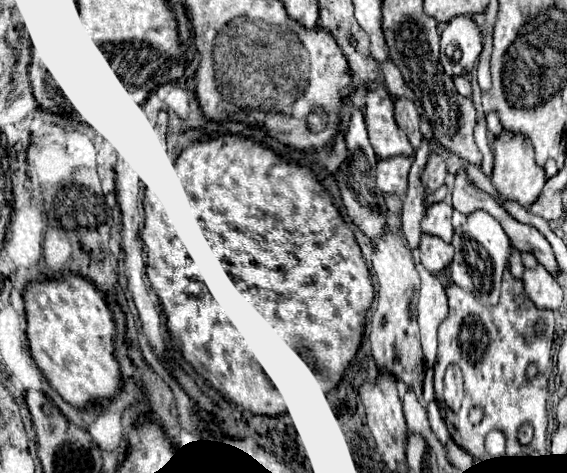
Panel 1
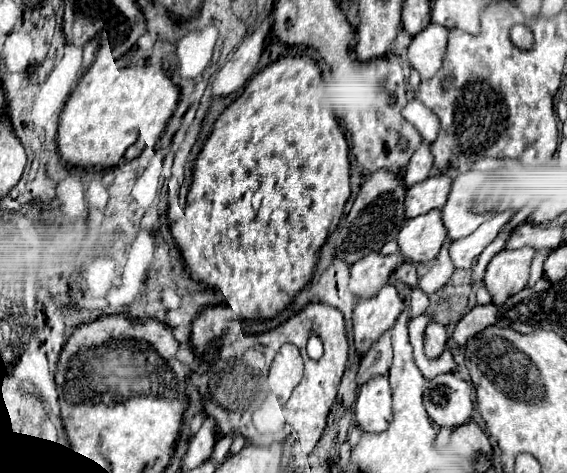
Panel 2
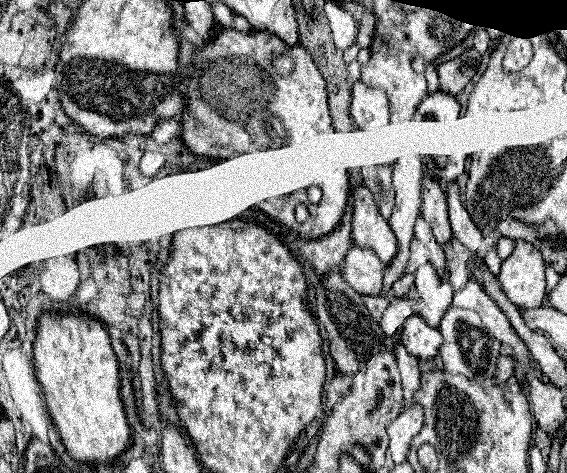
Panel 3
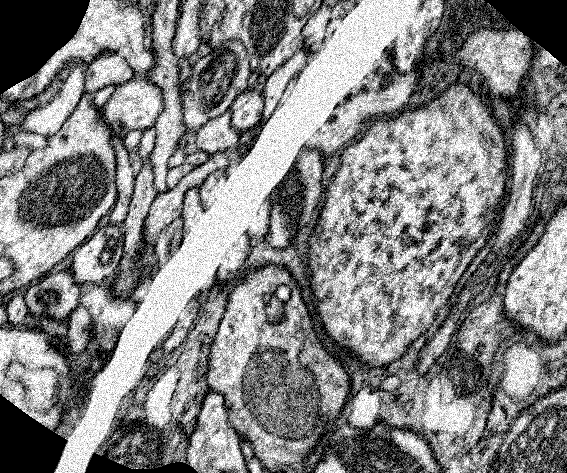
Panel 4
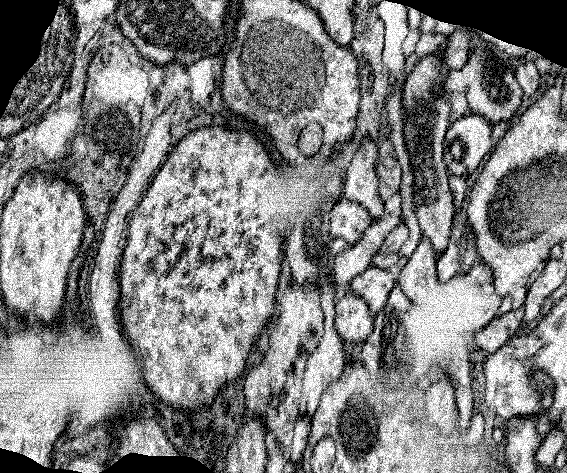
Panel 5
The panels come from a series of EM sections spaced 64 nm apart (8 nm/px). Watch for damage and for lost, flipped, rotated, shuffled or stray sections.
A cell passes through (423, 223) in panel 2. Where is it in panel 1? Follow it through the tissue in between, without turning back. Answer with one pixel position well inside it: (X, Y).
(438, 221)

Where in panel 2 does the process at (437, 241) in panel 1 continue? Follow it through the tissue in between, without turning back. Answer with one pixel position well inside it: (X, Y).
(425, 195)

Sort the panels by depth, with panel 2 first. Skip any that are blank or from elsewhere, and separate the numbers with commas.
2, 3, 4, 5, 1

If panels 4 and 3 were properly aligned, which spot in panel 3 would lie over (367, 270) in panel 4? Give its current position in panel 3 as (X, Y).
(243, 293)

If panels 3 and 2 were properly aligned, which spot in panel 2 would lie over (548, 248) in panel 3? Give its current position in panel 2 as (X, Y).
(526, 303)

